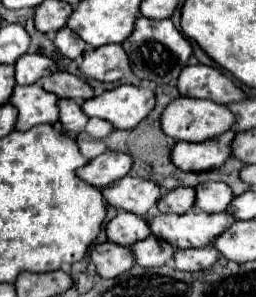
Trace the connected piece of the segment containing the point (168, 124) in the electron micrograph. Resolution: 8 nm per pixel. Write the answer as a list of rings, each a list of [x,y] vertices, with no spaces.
[[[178,98],[162,114],[162,130],[174,140],[204,142],[216,138],[236,124],[236,116],[224,104],[212,100]]]

